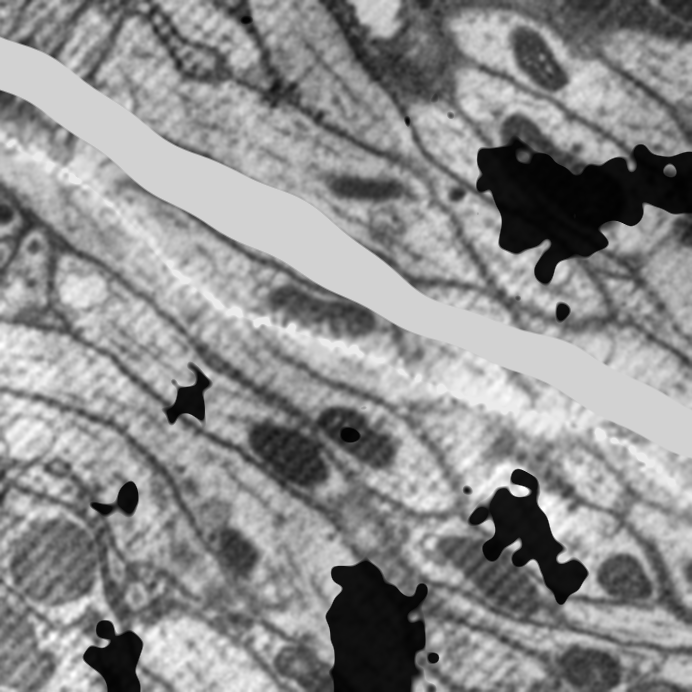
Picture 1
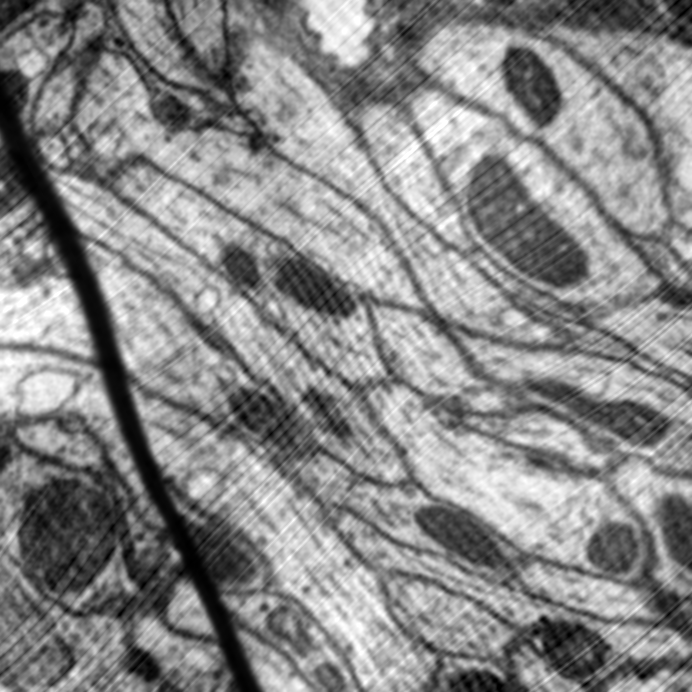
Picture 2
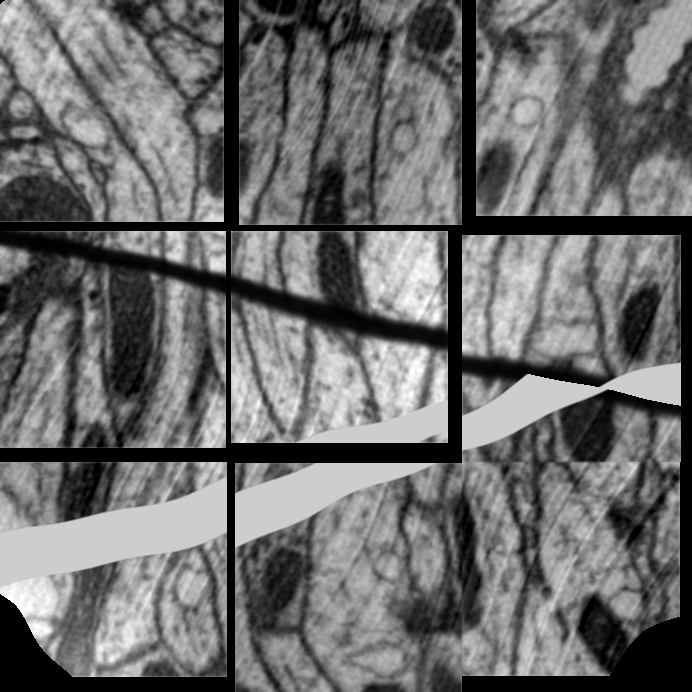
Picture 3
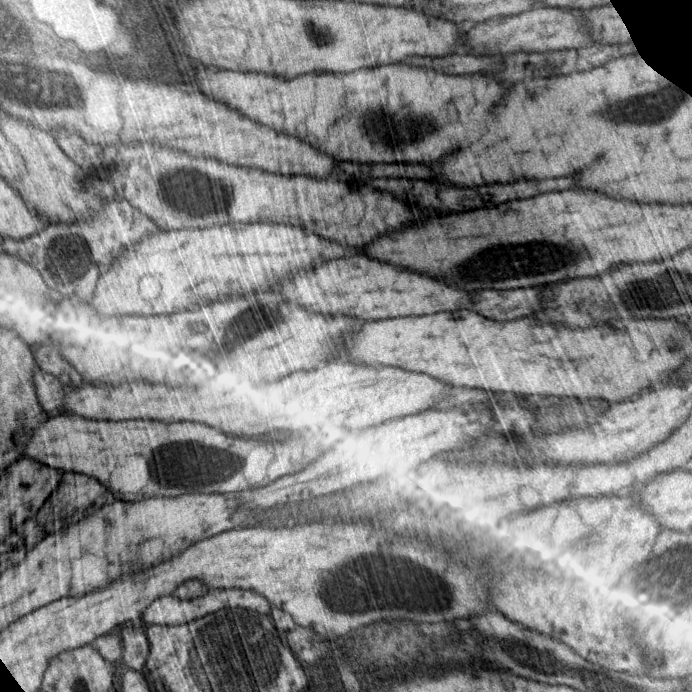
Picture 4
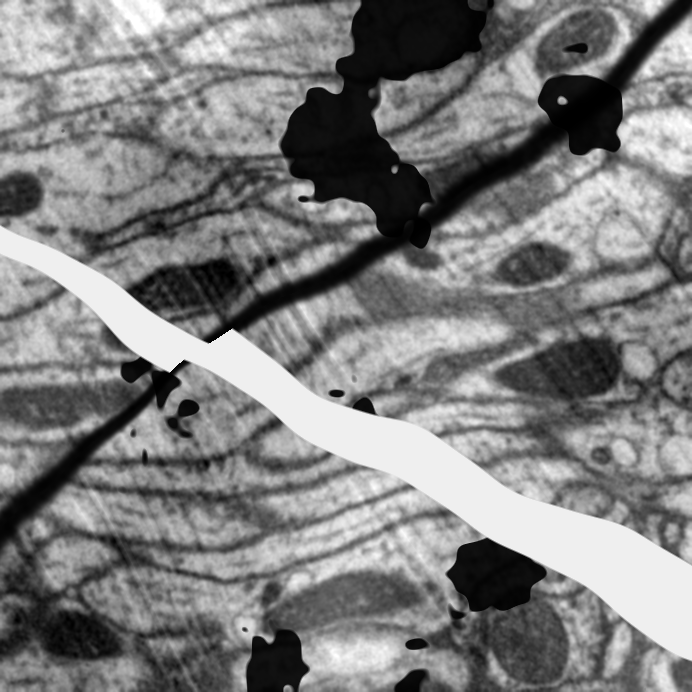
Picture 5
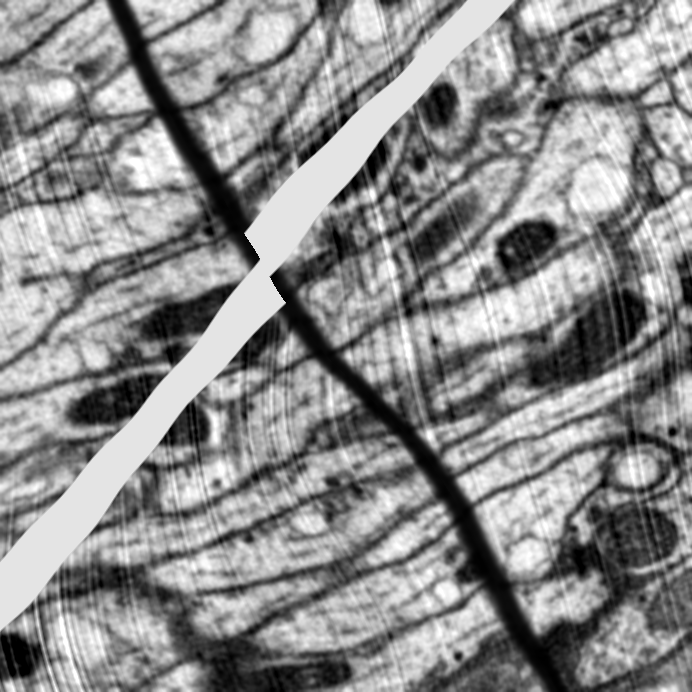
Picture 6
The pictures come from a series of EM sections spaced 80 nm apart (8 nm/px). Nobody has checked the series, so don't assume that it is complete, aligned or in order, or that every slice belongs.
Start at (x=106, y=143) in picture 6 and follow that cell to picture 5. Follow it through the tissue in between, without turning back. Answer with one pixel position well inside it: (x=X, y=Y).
(x=192, y=81)

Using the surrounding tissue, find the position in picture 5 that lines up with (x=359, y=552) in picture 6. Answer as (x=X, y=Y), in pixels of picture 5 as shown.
(x=210, y=556)

